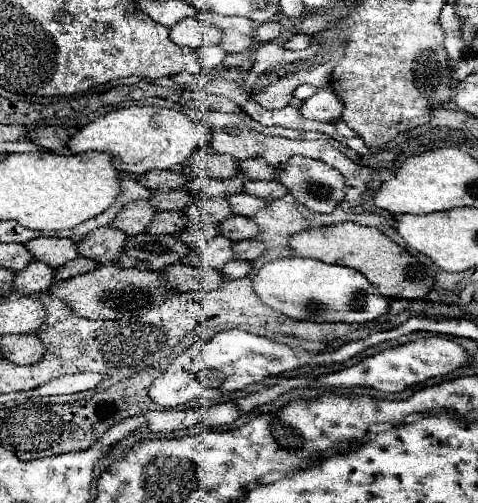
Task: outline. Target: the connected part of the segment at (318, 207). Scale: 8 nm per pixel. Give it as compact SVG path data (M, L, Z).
M293 157L289 159L287 167L279 169L277 173L277 181L281 181L289 193L303 205L307 205L311 211L315 213L331 213L345 197L345 177L329 167L327 163L315 161L315 159L307 159L307 157Z

